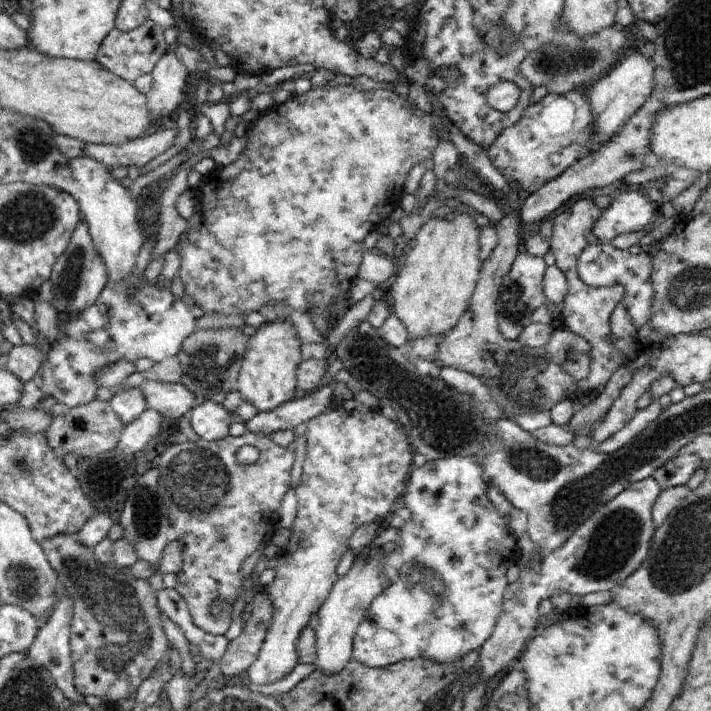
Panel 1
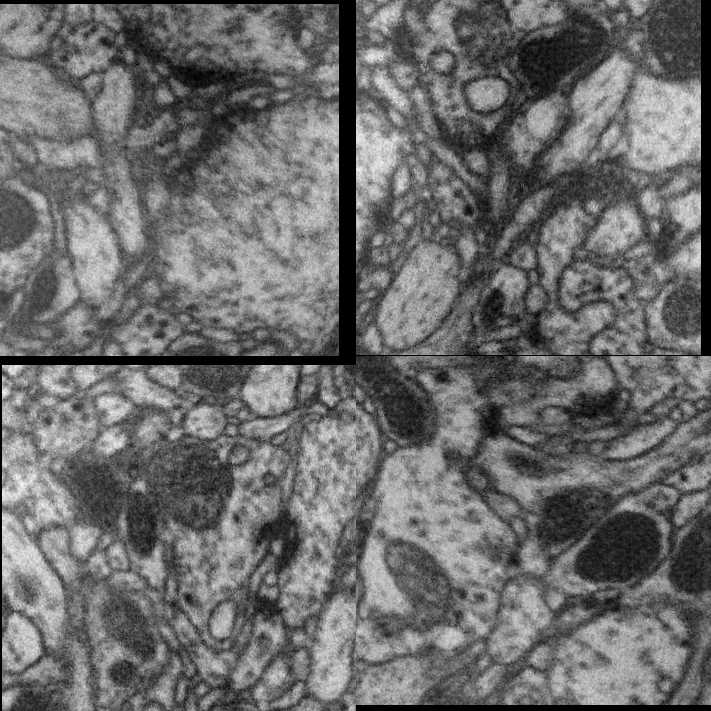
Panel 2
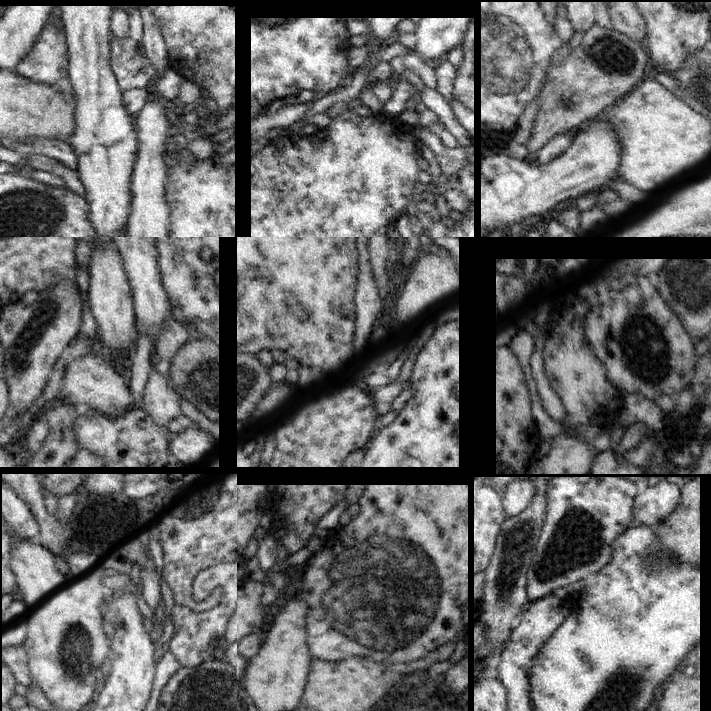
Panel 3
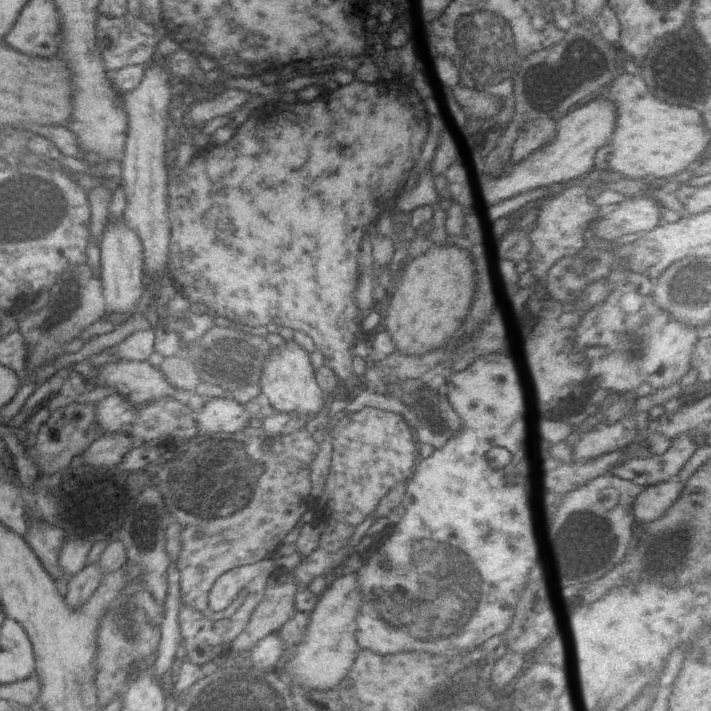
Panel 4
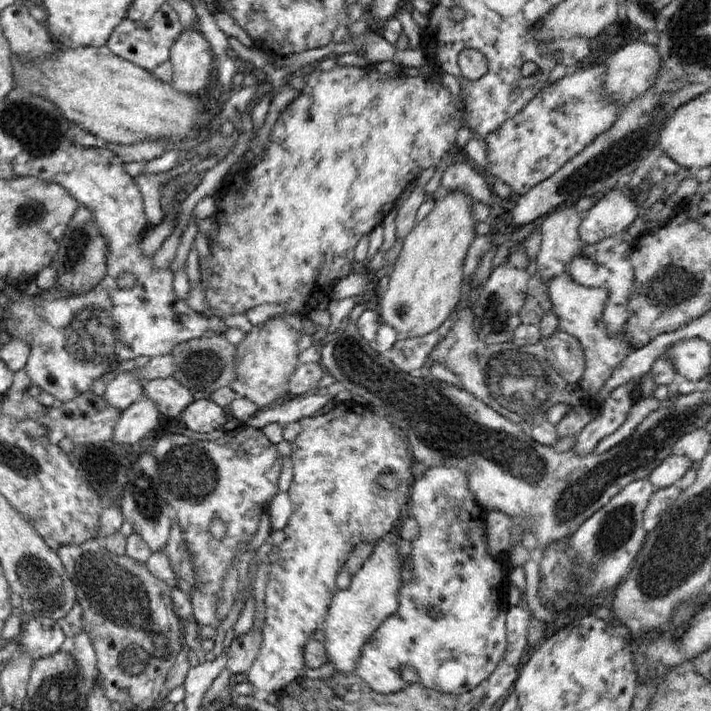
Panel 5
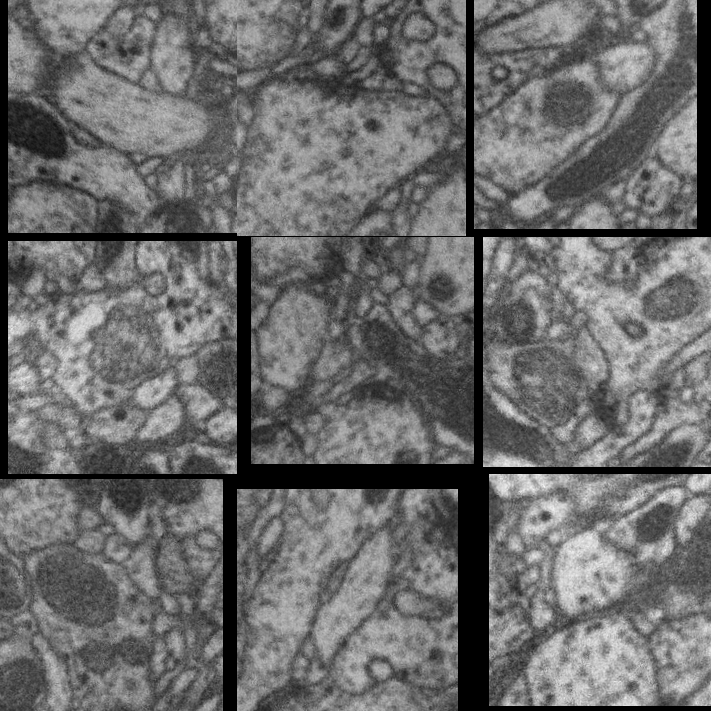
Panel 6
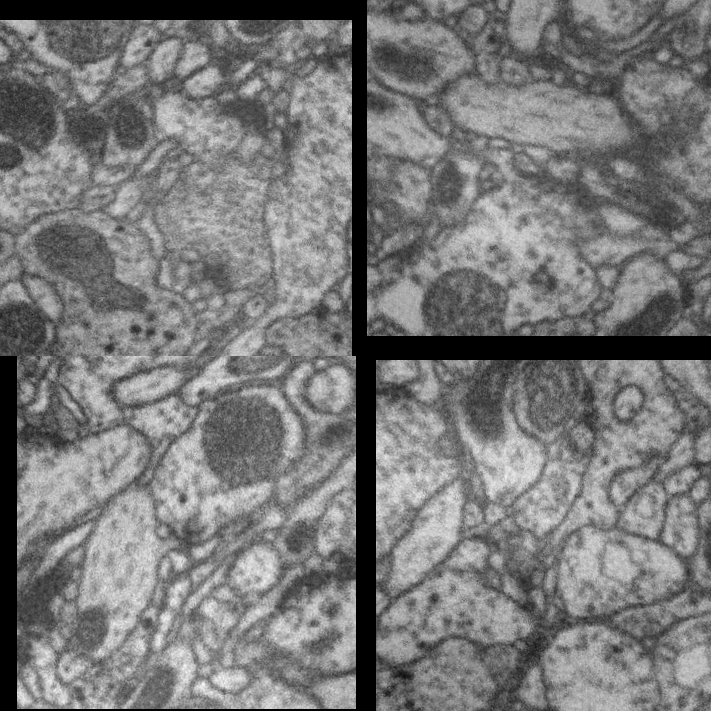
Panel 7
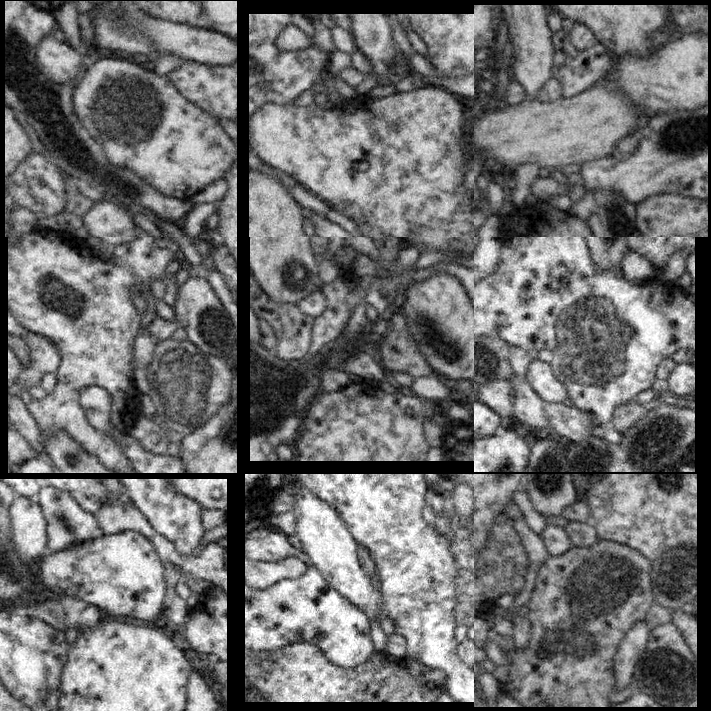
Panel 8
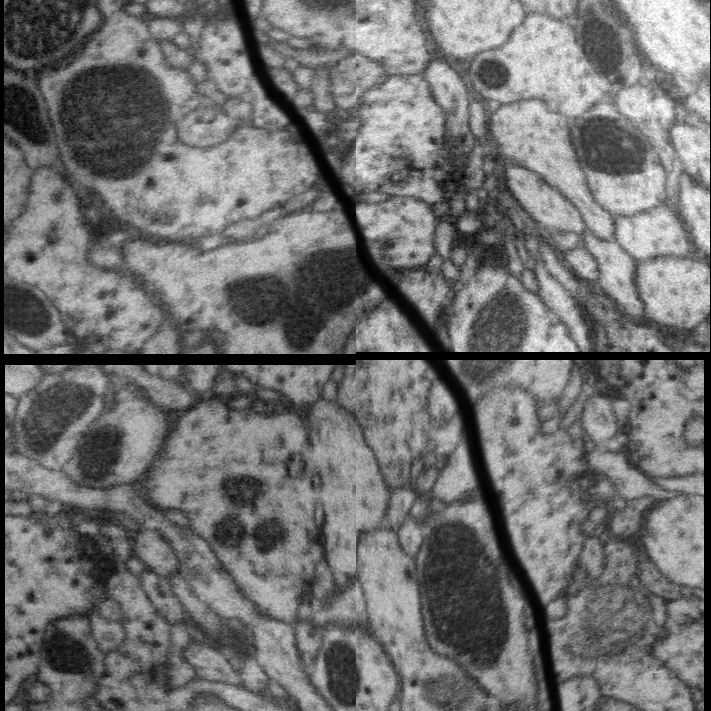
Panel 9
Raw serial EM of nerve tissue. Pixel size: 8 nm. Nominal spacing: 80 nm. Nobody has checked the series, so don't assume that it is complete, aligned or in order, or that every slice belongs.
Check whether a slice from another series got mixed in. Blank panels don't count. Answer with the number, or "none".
9

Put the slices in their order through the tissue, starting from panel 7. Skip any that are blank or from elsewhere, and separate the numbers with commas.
7, 8, 6, 5, 1, 2, 4, 3

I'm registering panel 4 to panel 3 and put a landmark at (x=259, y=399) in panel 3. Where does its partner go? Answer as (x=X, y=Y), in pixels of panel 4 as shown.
(x=270, y=366)

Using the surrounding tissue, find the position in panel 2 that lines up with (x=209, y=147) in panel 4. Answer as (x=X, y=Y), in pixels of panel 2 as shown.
(x=178, y=159)

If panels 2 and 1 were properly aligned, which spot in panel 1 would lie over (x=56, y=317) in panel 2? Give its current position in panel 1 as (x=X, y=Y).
(x=79, y=319)

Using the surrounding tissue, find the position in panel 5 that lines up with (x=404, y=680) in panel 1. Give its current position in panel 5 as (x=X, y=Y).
(x=414, y=709)

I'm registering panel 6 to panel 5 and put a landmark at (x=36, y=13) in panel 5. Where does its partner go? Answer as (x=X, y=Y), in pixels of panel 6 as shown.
(x=17, y=16)

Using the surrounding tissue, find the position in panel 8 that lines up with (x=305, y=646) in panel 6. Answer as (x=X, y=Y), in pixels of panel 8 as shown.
(x=394, y=619)

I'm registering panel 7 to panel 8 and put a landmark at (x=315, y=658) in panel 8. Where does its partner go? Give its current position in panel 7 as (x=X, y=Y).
(x=435, y=653)

